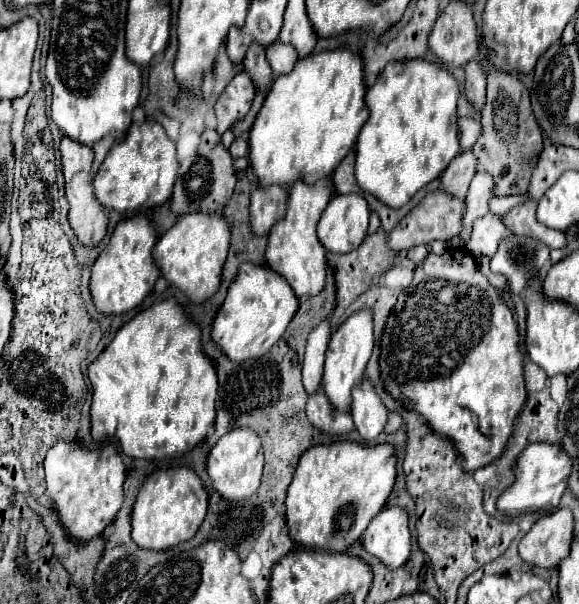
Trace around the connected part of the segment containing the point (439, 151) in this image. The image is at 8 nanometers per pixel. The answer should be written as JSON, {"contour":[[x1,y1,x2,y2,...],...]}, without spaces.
{"contour":[[423,58,407,62,389,62,385,66,377,82,365,94,365,104,369,108,369,122,363,124,359,132,357,164,355,164,355,178,361,190,371,192,389,208,401,208,427,182,441,176,441,172,459,152,457,114,455,114,459,90,461,90,459,82,443,66,427,62]]}

